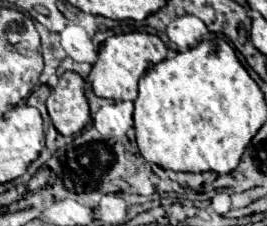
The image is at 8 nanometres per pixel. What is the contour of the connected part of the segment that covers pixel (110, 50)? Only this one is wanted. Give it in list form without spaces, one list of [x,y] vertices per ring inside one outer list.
[[[127,32],[127,34],[115,34],[107,38],[99,48],[99,60],[93,64],[89,74],[89,84],[93,92],[99,98],[111,98],[111,100],[135,100],[137,98],[137,82],[143,76],[143,72],[167,58],[167,46],[161,42],[159,36],[147,34],[147,32]]]

